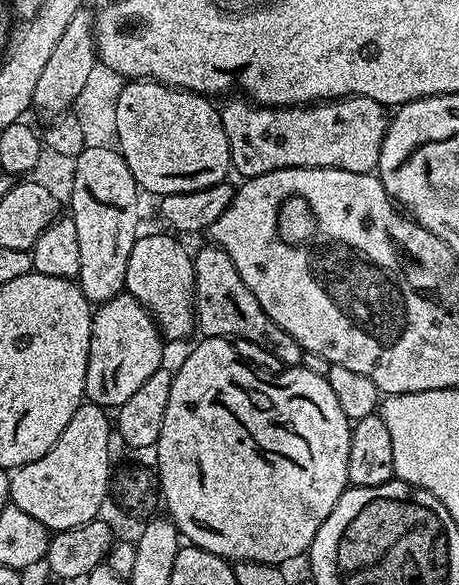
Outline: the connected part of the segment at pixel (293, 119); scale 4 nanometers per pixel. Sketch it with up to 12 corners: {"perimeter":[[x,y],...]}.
{"perimeter":[[359,96],[219,107],[241,179],[371,174],[390,114]]}

